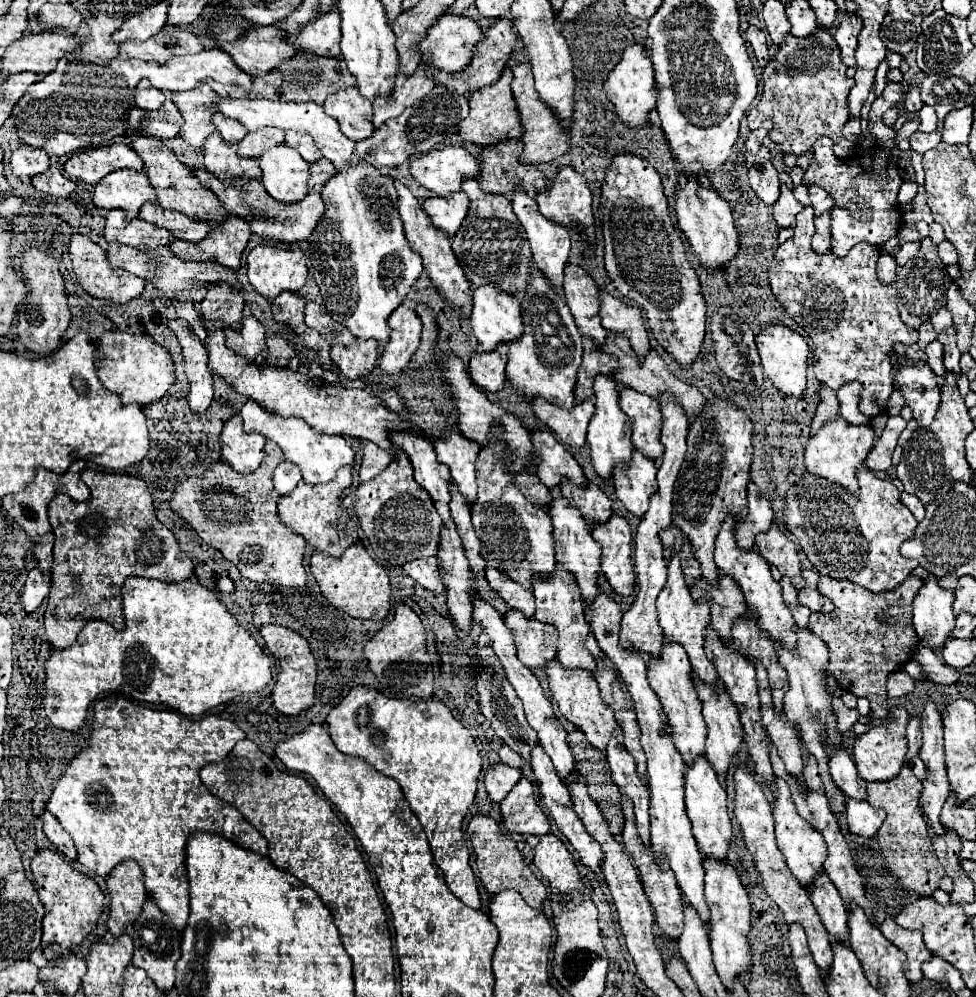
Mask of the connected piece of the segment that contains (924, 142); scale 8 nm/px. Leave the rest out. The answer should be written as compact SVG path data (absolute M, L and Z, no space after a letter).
M936 130L936 132L932 132L932 134L914 132L914 134L910 136L910 144L912 144L912 148L914 148L914 150L918 150L920 154L924 154L926 150L930 150L930 148L938 146L938 142L940 142L940 132L938 132L938 130Z

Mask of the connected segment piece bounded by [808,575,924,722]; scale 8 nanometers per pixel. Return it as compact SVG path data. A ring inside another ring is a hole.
M910 575L892 592L874 594L874 592L854 584L854 582L838 582L836 578L826 578L826 576L820 576L820 580L818 580L820 594L828 596L834 602L834 610L828 614L812 612L810 624L808 624L808 628L814 630L828 644L830 664L826 670L826 678L834 678L842 690L852 692L854 696L868 698L870 700L870 714L868 716L872 722L884 720L888 716L888 692L886 692L888 676L896 670L902 670L904 664L908 664L918 652L920 642L918 642L918 634L914 634L910 610L912 610L912 600L923 584L923 580Z

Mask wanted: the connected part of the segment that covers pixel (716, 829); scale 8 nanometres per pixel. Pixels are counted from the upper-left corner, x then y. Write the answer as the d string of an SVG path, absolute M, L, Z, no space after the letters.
M704 754L698 756L692 762L692 766L688 766L684 796L686 796L684 798L686 800L686 812L688 812L688 818L692 822L692 832L696 836L700 852L704 856L726 858L726 850L728 850L728 844L732 838L732 824L730 824L728 808L726 808L726 788Z

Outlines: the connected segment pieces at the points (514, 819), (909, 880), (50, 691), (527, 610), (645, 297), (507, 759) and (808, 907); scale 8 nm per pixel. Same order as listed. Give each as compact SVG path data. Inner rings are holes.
M520 778L510 794L500 802L504 824L512 834L536 834L550 832L550 822L534 798L534 788L528 778Z
M904 764L902 772L886 782L868 782L868 802L876 808L886 810L886 820L878 830L878 856L854 856L856 868L862 876L866 898L874 910L876 922L886 916L896 916L902 908L916 902L920 896L932 896L944 878L944 868L940 866L932 842L926 832L922 810L918 806L918 796L922 794L922 782L912 774L910 764Z
M138 576L128 578L126 584L124 584L124 588L122 588L122 605L125 621L125 628L122 632L112 630L112 626L106 624L104 620L88 620L86 626L82 628L82 632L78 634L76 644L72 644L70 648L64 648L64 650L54 650L52 656L46 660L46 700L44 700L44 706L46 706L48 720L56 728L66 730L66 732L78 732L84 726L88 708L98 698L98 694L110 692L110 690L120 690L122 686L124 686L124 696L130 696L132 700L150 702L150 704L162 704L166 708L172 708L172 710L182 712L184 716L202 716L206 710L210 710L210 708L214 708L218 704L224 704L224 702L228 702L228 700L232 700L236 696L258 692L260 688L264 688L272 680L272 666L270 666L268 654L258 646L258 642L250 636L250 632L246 632L236 622L236 618L226 610L226 606L216 598L216 594L210 592L210 590L206 590L196 578L188 578L186 582L180 582L180 584L168 584L168 582L160 582L160 580L142 578L142 586L140 584L134 584L134 578L138 578Z
M486 568L486 580L492 590L496 590L502 600L510 606L520 610L524 616L534 616L534 594L532 590L522 588L512 578L506 578L506 574L500 574L500 570Z
M618 154L610 170L606 172L606 180L602 184L602 234L606 244L604 264L608 276L614 280L616 288L622 292L622 296L630 298L646 316L650 330L654 332L658 344L682 366L688 368L690 362L700 352L702 340L704 340L704 324L706 324L706 302L700 292L698 276L692 268L692 262L686 258L684 242L680 240L680 232L674 228L674 222L668 212L668 200L662 190L662 182L658 172L642 158L632 154Z
M502 746L502 748L498 750L498 754L500 754L500 760L502 760L504 764L516 766L516 768L520 768L520 766L522 766L522 758L520 758L516 752L512 752L508 746Z
M738 764L736 772L734 772L734 786L736 786L736 800L734 800L734 816L742 828L742 834L744 834L744 842L746 842L746 848L750 850L750 854L754 856L754 862L756 862L756 868L758 872L762 874L763 885L766 893L770 898L776 902L779 908L782 908L784 912L784 920L786 924L792 924L792 922L800 922L806 930L806 936L808 936L808 946L814 954L814 960L816 964L824 970L828 970L830 962L832 962L832 954L830 954L830 934L826 932L818 912L814 910L810 898L808 898L808 892L802 888L802 884L798 882L798 878L794 878L794 874L790 872L790 868L786 866L778 846L776 846L776 840L774 840L774 818L772 818L772 806L770 806L770 800L768 796L764 794L764 788L760 786L760 782L756 782L754 774L744 766L744 764Z

